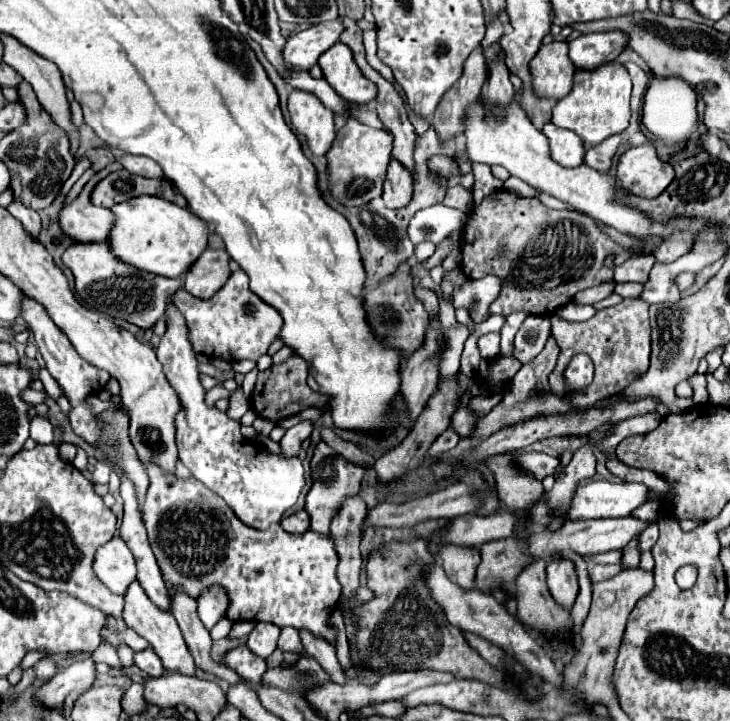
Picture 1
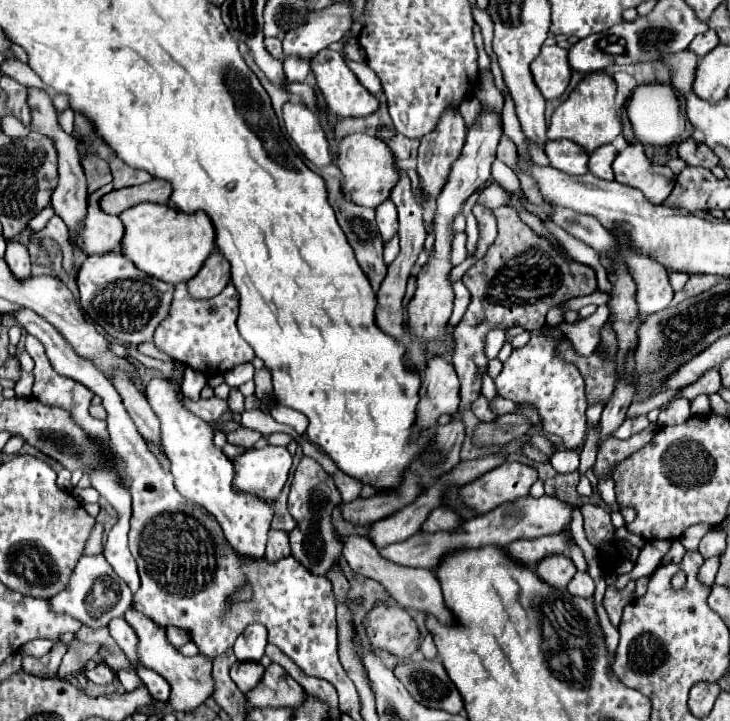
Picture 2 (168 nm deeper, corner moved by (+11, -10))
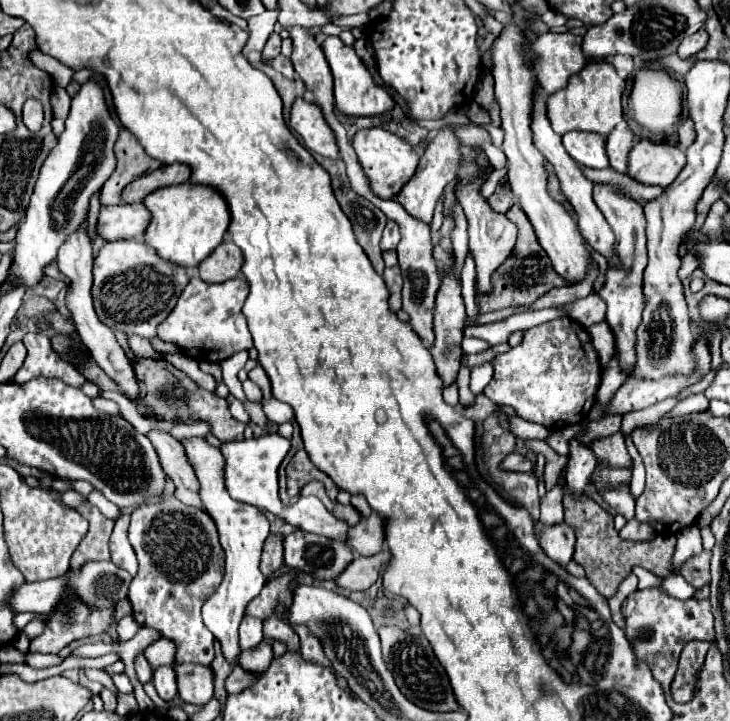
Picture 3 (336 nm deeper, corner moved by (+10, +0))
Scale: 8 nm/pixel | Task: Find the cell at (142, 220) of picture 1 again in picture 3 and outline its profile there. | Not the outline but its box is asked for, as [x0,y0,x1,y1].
[144,182,230,268]

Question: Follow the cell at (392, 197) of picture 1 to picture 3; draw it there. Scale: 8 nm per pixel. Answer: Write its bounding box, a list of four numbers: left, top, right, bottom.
[380,220,400,252]

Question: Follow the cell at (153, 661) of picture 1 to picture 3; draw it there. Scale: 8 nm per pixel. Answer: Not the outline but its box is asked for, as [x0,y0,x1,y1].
[152,666,178,700]

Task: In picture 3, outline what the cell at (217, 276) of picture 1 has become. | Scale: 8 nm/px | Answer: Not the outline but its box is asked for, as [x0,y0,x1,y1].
[200,240,244,284]

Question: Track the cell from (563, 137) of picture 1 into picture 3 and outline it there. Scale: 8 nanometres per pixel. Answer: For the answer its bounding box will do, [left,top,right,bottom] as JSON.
[562,132,606,168]

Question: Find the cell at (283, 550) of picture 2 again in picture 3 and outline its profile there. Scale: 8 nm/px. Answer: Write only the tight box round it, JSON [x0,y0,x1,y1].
[260,536,284,576]

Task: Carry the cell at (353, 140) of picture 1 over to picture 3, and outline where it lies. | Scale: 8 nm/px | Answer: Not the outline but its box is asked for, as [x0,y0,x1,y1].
[354,128,418,198]

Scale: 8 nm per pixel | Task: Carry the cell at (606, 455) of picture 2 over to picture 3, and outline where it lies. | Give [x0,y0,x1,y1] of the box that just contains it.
[668,394,708,416]

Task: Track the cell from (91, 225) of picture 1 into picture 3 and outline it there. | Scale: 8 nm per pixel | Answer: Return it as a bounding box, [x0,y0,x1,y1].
[98,204,150,242]

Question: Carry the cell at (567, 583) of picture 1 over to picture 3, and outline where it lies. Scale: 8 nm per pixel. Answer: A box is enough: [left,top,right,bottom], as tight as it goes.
[540,522,574,566]

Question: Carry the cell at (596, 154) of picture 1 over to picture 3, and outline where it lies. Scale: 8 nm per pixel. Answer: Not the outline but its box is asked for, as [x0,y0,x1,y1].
[606,130,634,172]

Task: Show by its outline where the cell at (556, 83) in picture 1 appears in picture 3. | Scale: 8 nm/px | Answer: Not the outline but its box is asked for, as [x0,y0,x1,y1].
[532,32,588,94]

